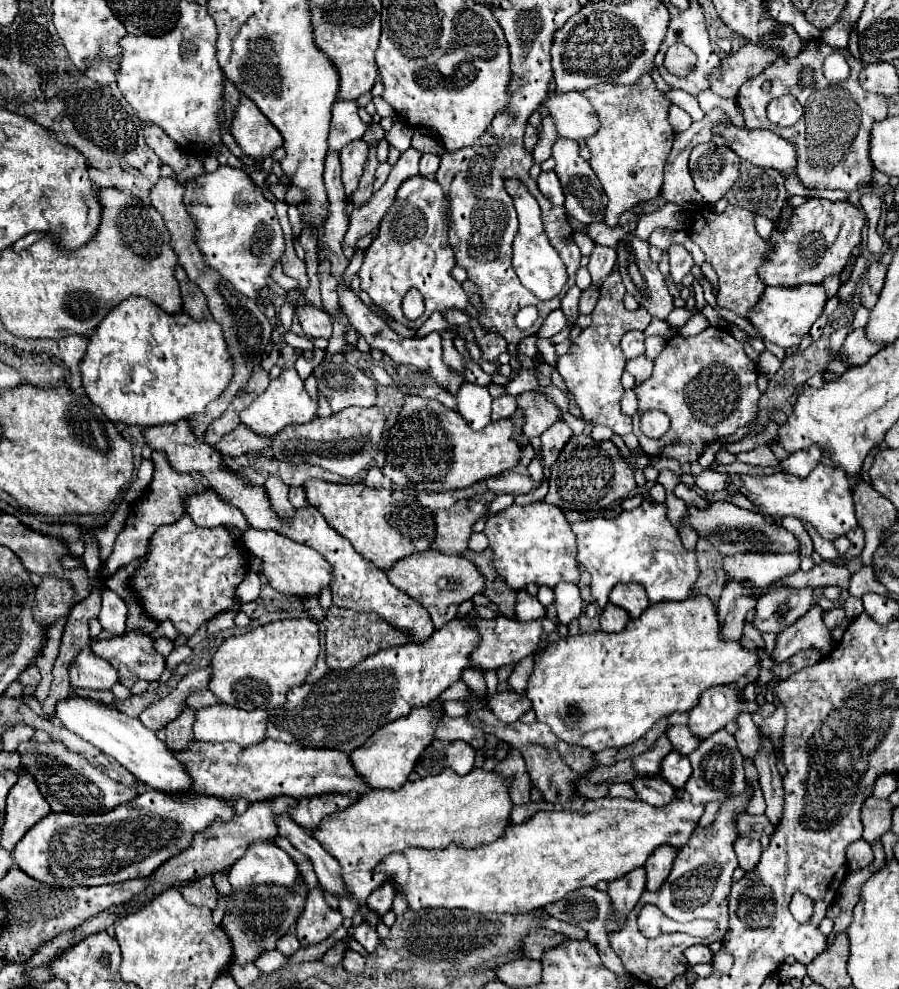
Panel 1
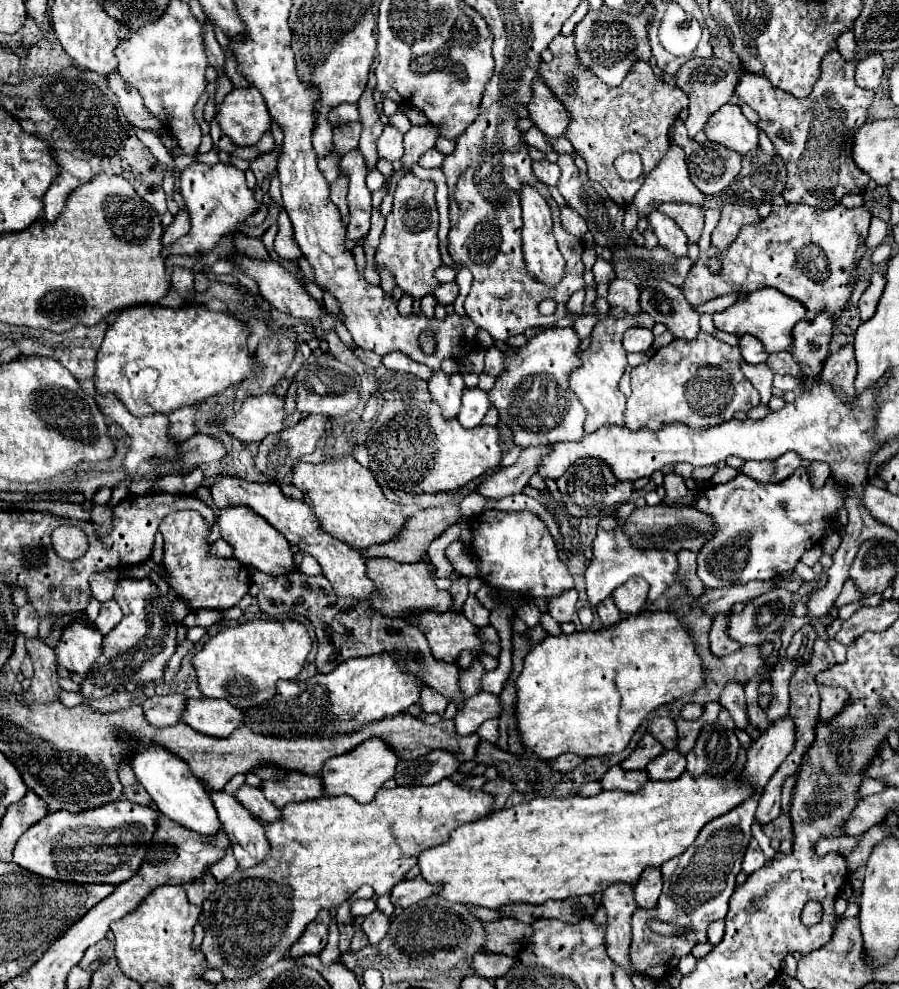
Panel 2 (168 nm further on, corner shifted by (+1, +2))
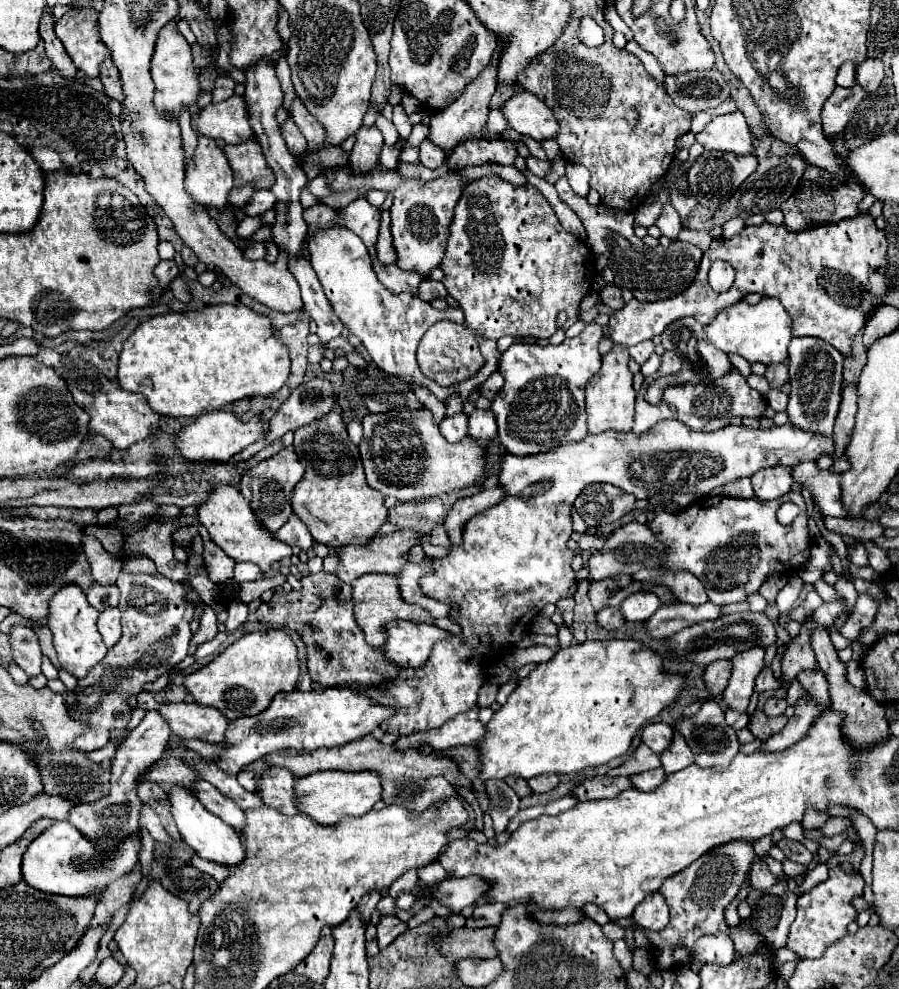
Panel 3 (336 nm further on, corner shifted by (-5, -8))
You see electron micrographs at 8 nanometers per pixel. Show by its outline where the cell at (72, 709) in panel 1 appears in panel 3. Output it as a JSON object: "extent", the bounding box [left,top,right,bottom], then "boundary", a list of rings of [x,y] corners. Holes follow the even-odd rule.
{"extent":[166,785,244,865],"boundary":[[[172,785],[172,787],[168,787],[166,793],[170,799],[170,811],[178,825],[178,831],[180,831],[182,839],[198,853],[198,857],[216,861],[222,865],[238,865],[240,861],[244,861],[244,845],[242,845],[240,835],[230,825],[226,825],[220,817],[214,817],[214,813],[210,813],[206,807],[202,807],[200,801],[194,797],[194,793],[190,793],[190,789]]]}

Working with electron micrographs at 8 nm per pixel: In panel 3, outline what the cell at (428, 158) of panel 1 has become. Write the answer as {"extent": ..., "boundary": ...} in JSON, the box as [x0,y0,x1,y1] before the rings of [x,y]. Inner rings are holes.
{"extent":[420,141,446,169],"boundary":[[[422,141],[422,145],[420,145],[420,163],[424,167],[438,169],[444,161],[446,161],[446,157],[444,157],[442,149],[438,149],[436,145],[432,145],[428,141]]]}

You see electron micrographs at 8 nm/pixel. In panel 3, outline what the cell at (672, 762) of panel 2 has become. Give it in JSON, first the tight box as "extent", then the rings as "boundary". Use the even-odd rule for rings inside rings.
{"extent":[630,767,666,791],"boundary":[[[660,767],[646,773],[638,773],[630,779],[632,779],[632,785],[640,791],[654,791],[658,785],[662,785],[662,781],[666,781],[666,771]]]}

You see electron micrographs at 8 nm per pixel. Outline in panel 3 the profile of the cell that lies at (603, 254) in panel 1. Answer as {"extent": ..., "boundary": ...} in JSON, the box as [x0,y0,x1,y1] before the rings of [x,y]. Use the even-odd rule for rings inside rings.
{"extent":[600,285,622,309],"boundary":[[[604,285],[600,291],[600,299],[604,305],[612,307],[612,309],[622,309],[622,295],[620,295],[620,287],[618,285]]]}

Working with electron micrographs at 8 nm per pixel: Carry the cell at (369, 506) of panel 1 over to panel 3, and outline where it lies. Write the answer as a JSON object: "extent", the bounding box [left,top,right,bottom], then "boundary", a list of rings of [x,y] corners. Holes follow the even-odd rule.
{"extent":[292,403,388,549],"boundary":[[[336,403],[326,417],[294,431],[294,447],[300,451],[298,455],[302,457],[306,471],[294,487],[292,511],[308,527],[312,539],[330,549],[370,545],[370,541],[380,535],[380,527],[388,521],[384,497],[366,483],[358,447],[350,443],[340,413],[342,409]]]}

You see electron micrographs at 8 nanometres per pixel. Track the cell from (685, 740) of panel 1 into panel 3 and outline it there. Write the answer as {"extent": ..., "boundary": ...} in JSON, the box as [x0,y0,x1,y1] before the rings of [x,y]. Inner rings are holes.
{"extent":[642,723,674,753],"boundary":[[[650,723],[642,729],[642,743],[646,743],[654,753],[662,753],[670,747],[674,731],[666,723]]]}

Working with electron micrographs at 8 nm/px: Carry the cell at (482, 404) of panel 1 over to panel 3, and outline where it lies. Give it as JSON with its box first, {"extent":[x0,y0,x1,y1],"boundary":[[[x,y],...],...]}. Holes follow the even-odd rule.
{"extent":[468,409,496,439],"boundary":[[[474,409],[468,417],[468,435],[474,439],[496,439],[496,419],[490,409]]]}

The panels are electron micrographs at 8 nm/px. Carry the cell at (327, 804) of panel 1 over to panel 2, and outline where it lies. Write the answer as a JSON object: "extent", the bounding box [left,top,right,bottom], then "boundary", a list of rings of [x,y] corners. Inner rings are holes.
{"extent":[262,771,324,809],"boundary":[[[292,771],[290,775],[284,773],[280,779],[268,779],[266,783],[262,783],[262,791],[264,797],[278,809],[282,809],[286,803],[292,801],[300,803],[324,795],[322,781],[318,777],[304,775],[300,771]]]}

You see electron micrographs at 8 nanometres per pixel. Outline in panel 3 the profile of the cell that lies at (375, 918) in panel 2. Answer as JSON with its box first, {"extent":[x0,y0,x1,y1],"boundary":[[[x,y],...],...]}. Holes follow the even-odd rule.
{"extent":[376,917,408,949],"boundary":[[[382,917],[376,925],[378,929],[378,947],[386,949],[398,935],[402,935],[408,927],[398,917]]]}

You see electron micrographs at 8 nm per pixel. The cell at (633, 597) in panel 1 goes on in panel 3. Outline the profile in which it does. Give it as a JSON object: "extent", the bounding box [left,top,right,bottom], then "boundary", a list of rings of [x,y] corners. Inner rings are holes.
{"extent":[622,591,660,621],"boundary":[[[636,591],[622,603],[622,615],[626,621],[646,621],[660,607],[660,599],[648,591]]]}

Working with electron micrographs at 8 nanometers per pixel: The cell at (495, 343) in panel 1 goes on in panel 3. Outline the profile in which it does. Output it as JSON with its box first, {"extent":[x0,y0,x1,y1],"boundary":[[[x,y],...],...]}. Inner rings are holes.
{"extent":[480,373,504,399],"boundary":[[[492,373],[488,379],[486,379],[486,383],[482,383],[482,387],[480,387],[480,393],[484,395],[484,397],[488,397],[488,399],[492,399],[498,391],[500,391],[500,387],[504,385],[504,379],[502,379],[502,375],[500,373]]]}

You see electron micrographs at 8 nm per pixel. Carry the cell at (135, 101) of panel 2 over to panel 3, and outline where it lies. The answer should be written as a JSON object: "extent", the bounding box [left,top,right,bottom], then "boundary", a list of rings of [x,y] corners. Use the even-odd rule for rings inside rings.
{"extent":[100,59,126,103],"boundary":[[[108,59],[108,61],[102,63],[100,69],[102,69],[102,77],[100,77],[100,81],[102,81],[102,85],[104,85],[106,95],[108,95],[110,99],[122,103],[126,95],[122,93],[122,81],[120,81],[120,77],[118,77],[118,69],[116,69],[116,65]]]}

